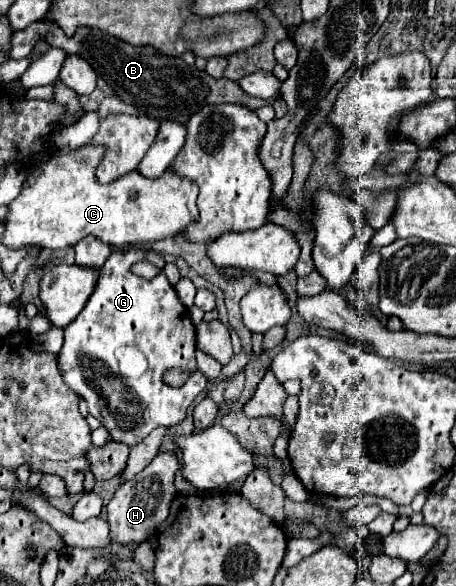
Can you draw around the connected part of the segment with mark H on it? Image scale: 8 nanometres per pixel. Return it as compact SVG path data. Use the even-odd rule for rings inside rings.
M160 453L134 479L120 485L120 489L114 493L114 497L106 505L108 523L112 527L112 537L116 543L122 543L122 545L142 543L158 531L160 523L170 513L172 499L176 497L174 475L176 475L176 455L174 453Z

